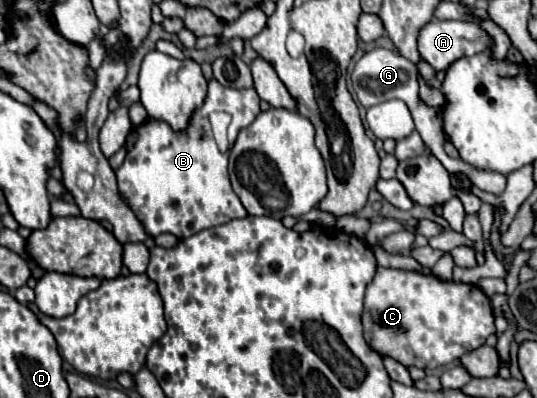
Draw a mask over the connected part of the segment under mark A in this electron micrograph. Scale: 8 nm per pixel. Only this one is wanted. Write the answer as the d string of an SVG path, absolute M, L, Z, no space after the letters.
M433 19L427 23L419 33L419 53L421 59L427 59L431 67L437 71L445 71L451 63L455 63L461 57L471 57L477 53L483 53L487 49L493 49L493 37L475 21L439 21Z

